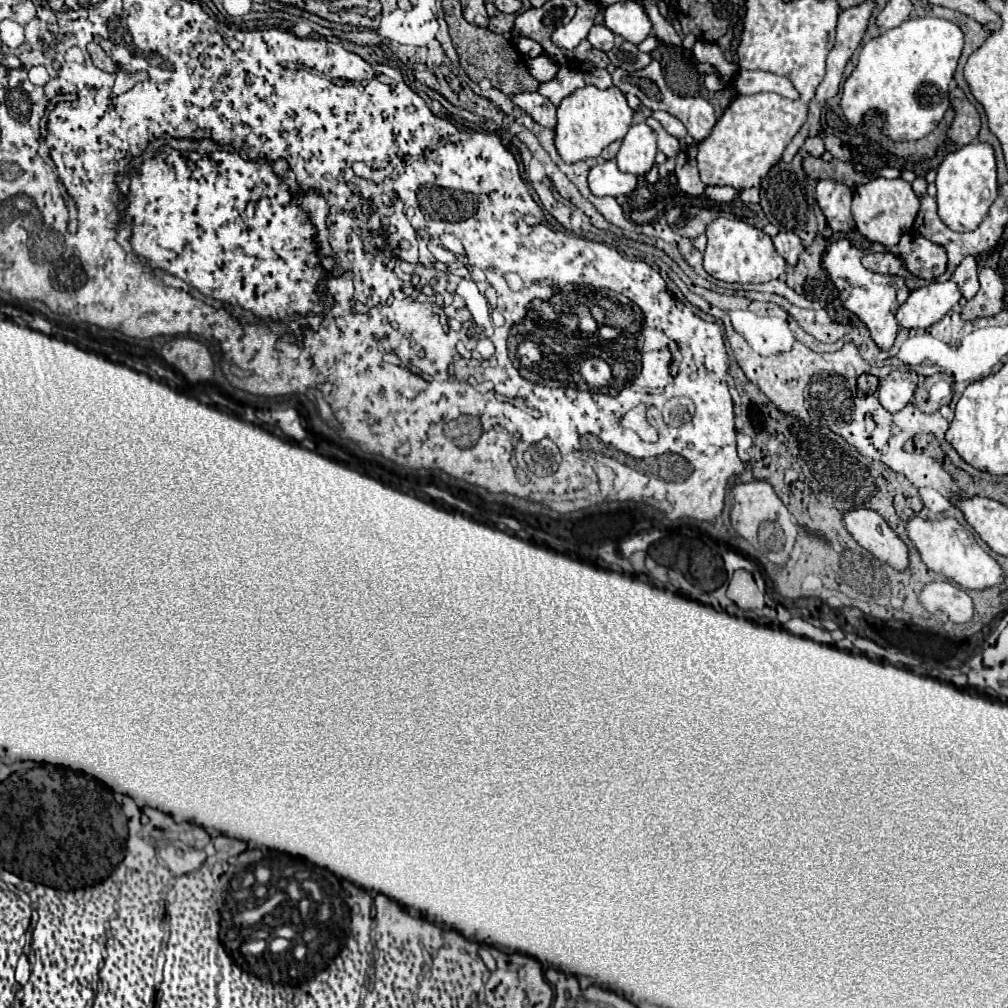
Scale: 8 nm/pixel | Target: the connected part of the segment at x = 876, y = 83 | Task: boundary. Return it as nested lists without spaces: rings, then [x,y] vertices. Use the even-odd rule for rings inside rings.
[[[938,17],[908,19],[900,27],[888,29],[882,35],[870,39],[860,49],[858,65],[854,67],[850,77],[844,81],[840,107],[846,119],[854,125],[864,125],[864,115],[872,109],[886,117],[882,133],[890,137],[892,141],[916,141],[926,137],[928,133],[936,129],[936,125],[942,121],[944,111],[950,107],[948,83],[952,81],[952,75],[956,71],[962,45],[964,45],[964,35],[960,27],[956,27],[952,21],[938,19]]]

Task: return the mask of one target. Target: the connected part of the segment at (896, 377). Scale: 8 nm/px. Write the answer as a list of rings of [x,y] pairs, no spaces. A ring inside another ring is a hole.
[[[892,371],[878,385],[880,405],[890,413],[904,409],[914,395],[916,381],[918,375],[914,371]]]

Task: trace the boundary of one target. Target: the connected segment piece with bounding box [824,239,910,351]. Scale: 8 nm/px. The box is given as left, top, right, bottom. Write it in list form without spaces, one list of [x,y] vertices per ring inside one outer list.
[[[842,239],[842,241],[830,245],[830,249],[824,257],[824,269],[828,271],[836,289],[840,291],[842,305],[848,311],[852,311],[854,315],[858,315],[860,321],[864,321],[864,325],[868,327],[868,331],[880,351],[890,351],[890,347],[894,345],[896,333],[898,333],[898,325],[896,325],[894,315],[896,315],[898,307],[908,299],[910,293],[900,277],[872,273],[864,265],[860,265],[862,255],[864,253],[860,249],[856,249],[850,241]]]

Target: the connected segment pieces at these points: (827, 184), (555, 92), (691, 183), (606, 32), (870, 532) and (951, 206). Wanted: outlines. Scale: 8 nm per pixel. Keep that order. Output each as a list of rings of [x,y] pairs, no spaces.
[[[830,179],[818,181],[816,201],[830,225],[836,233],[848,233],[854,229],[854,219],[850,215],[852,191],[842,183],[832,183]]]
[[[560,67],[558,75],[548,81],[548,83],[542,83],[538,93],[544,95],[546,99],[550,99],[554,105],[560,105],[560,101],[568,95],[572,95],[576,89],[582,89],[586,83],[584,83],[584,75],[580,71],[574,71],[574,69],[568,69],[568,67]]]
[[[696,147],[682,149],[676,155],[676,177],[678,177],[678,185],[684,193],[688,193],[688,195],[704,193],[706,185],[702,183],[702,179],[698,175],[698,167],[696,167]]]
[[[594,25],[594,27],[590,29],[588,41],[590,41],[596,49],[600,49],[600,51],[610,51],[610,49],[614,47],[614,33],[612,33],[608,27],[604,27],[604,25]]]
[[[856,509],[844,515],[846,527],[852,537],[882,563],[904,571],[908,567],[908,547],[890,529],[890,525],[870,509]]]
[[[974,141],[970,145],[960,147],[954,153],[948,153],[938,167],[936,189],[938,189],[936,203],[938,203],[940,221],[956,233],[974,231],[982,223],[992,201],[998,195],[994,149],[988,143]]]

